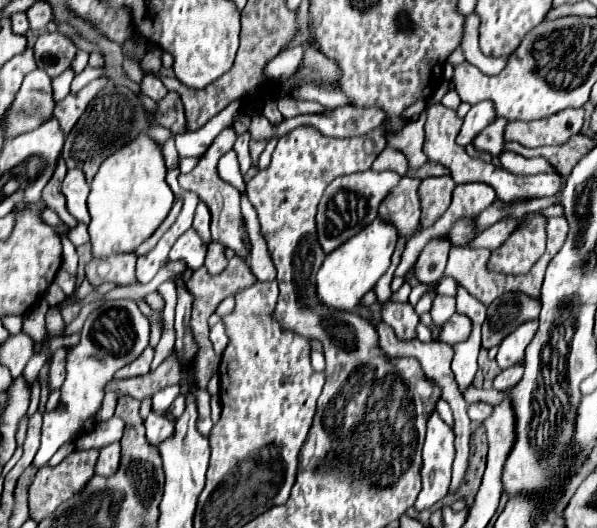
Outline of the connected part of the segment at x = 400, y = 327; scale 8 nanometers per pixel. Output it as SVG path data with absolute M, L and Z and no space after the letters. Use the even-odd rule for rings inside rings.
M386 300L380 304L380 316L382 316L382 322L386 322L388 326L394 328L398 338L414 338L416 336L418 314L410 302Z

